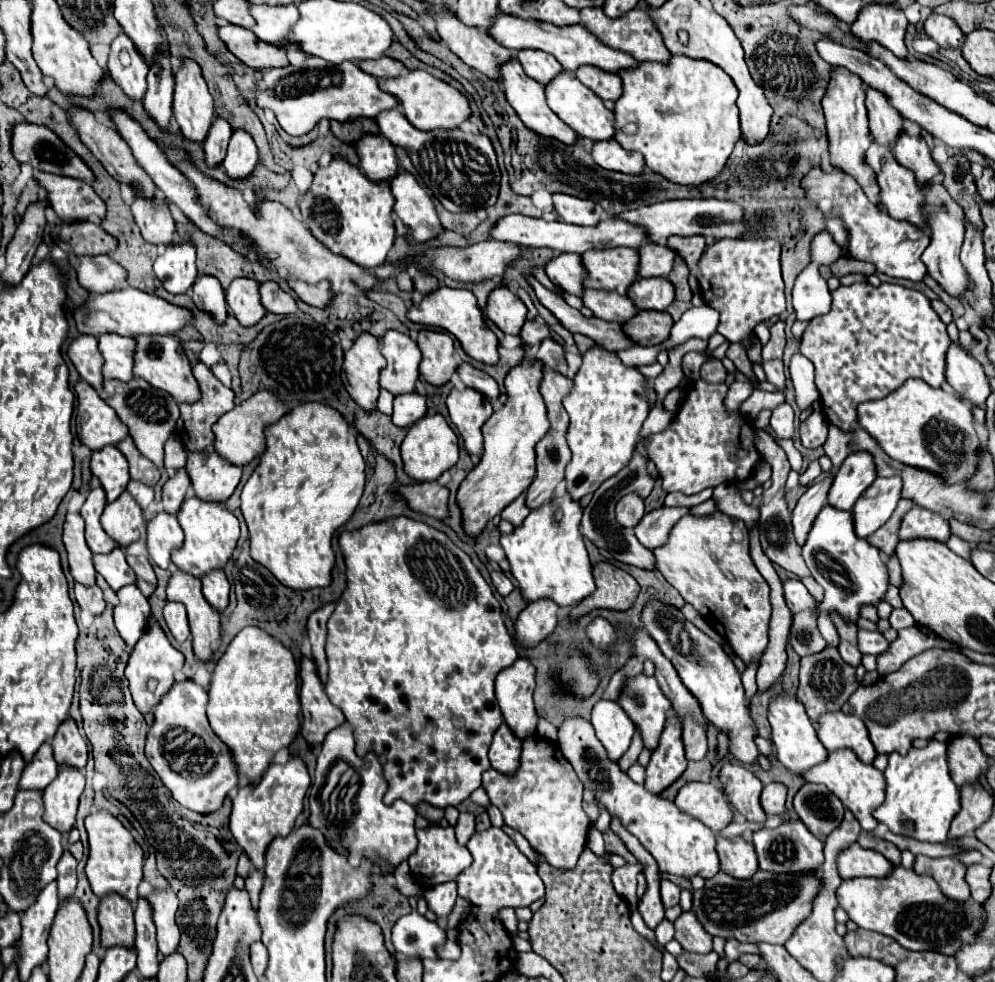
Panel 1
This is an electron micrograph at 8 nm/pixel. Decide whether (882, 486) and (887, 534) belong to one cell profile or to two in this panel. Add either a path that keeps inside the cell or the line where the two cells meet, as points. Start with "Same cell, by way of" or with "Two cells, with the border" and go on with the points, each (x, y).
Two cells, with the border (867, 539), (889, 520), (902, 497)

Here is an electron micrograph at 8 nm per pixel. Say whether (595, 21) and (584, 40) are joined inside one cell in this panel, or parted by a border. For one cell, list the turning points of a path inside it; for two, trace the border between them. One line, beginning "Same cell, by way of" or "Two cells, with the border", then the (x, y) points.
Two cells, with the border (580, 23), (587, 27), (587, 30), (590, 30), (605, 46), (610, 46), (615, 50), (630, 54), (638, 62)

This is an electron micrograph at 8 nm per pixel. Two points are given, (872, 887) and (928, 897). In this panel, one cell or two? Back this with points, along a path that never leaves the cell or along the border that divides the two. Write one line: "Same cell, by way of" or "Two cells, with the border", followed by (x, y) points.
Same cell, by way of (901, 887)

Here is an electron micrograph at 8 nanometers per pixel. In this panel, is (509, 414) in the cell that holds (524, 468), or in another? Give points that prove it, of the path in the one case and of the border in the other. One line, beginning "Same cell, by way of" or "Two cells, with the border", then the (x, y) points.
Same cell, by way of (509, 472)

